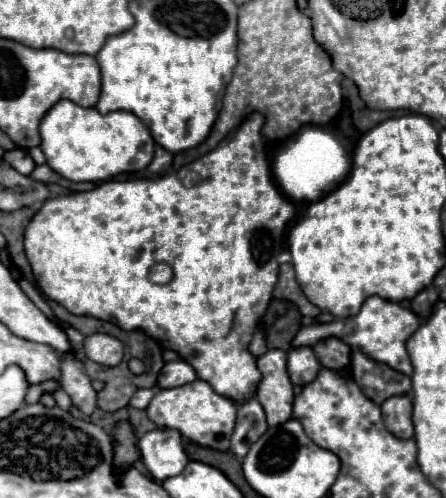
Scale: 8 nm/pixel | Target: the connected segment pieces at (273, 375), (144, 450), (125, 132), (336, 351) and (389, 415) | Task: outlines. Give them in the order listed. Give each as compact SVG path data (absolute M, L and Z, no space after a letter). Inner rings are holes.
M267 350L257 358L261 382L257 384L257 400L261 402L267 424L279 426L291 418L293 384L287 374L287 354L283 350Z
M153 430L139 438L137 448L147 472L163 482L177 476L187 466L187 456L181 446L181 434L177 430Z
M59 100L41 120L41 150L47 164L71 182L105 182L123 172L145 170L153 160L155 142L147 126L131 112L99 114L71 100Z
M335 336L319 340L313 352L325 368L349 368L351 364L351 346Z
M409 394L387 398L381 404L381 412L383 412L387 430L399 438L413 438L411 410L413 410L413 402L411 402Z

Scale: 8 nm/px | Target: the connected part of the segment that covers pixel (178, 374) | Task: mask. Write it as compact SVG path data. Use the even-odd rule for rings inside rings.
M175 360L175 362L167 362L161 368L159 378L157 378L157 386L159 388L175 388L175 386L183 386L195 378L197 378L197 374L187 362Z

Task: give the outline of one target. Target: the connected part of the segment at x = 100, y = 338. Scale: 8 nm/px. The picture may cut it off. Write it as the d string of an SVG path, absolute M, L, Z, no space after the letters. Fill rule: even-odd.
M91 334L85 338L85 354L101 366L113 368L123 358L123 344L109 334Z

